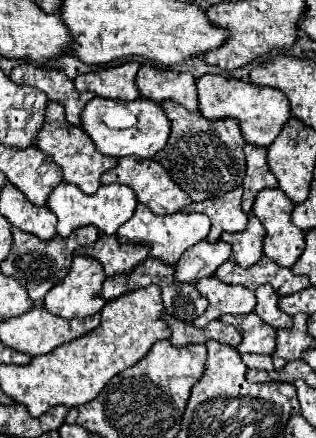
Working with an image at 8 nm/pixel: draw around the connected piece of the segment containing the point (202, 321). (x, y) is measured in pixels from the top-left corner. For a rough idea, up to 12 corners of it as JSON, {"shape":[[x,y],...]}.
{"shape":[[212,276],[196,288],[210,302],[194,322],[204,328],[222,314],[254,312],[256,296]]}

